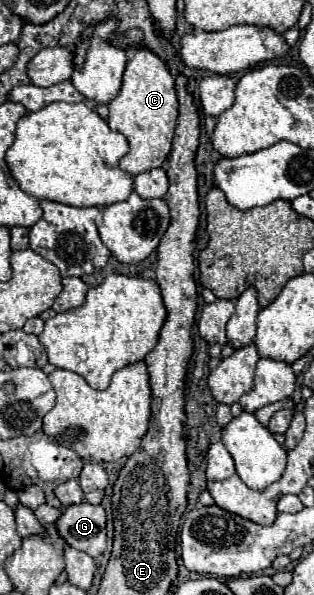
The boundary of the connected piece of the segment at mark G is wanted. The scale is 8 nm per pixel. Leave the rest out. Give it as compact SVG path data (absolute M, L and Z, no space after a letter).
M81 502L67 506L57 520L57 530L71 548L83 550L93 558L105 552L105 508L101 504Z

